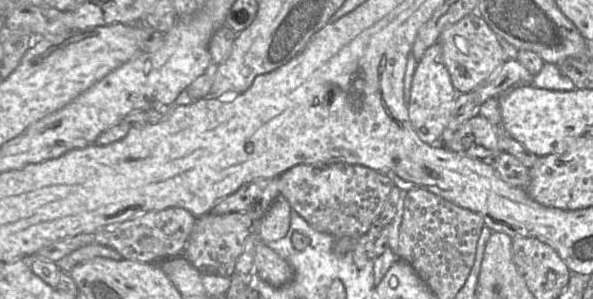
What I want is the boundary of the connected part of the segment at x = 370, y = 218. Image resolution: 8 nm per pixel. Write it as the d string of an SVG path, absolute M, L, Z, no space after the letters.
M299 164L277 177L280 195L314 229L334 237L365 235L380 215L394 183L386 175L363 165Z

